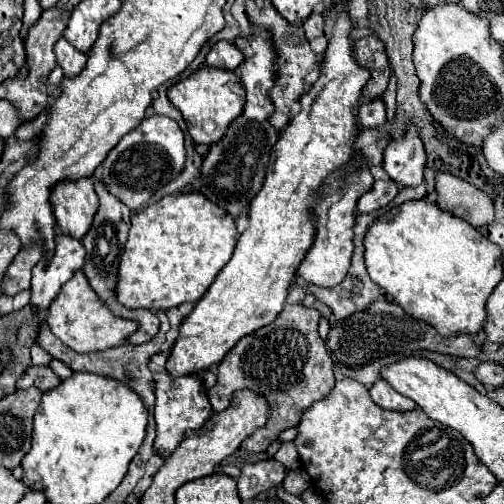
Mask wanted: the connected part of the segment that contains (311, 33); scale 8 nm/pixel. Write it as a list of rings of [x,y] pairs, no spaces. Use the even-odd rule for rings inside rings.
[[[311,13],[305,23],[303,23],[303,29],[305,29],[305,35],[307,39],[315,39],[315,37],[321,37],[323,35],[323,17],[319,13]]]

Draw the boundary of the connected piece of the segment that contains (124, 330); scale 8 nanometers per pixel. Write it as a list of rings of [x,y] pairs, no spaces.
[[[83,271],[75,273],[71,281],[63,285],[59,295],[53,299],[49,311],[47,311],[47,325],[51,333],[61,339],[67,347],[75,349],[77,353],[89,353],[89,351],[101,351],[109,349],[113,345],[127,343],[127,337],[137,329],[135,321],[125,321],[115,317],[97,297],[97,293],[87,283]]]

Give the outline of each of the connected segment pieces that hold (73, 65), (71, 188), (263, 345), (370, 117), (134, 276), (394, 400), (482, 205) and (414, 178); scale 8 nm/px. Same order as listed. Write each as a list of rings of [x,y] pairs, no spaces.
[[[61,37],[55,43],[55,57],[67,77],[75,77],[85,67],[85,61],[87,61],[87,55],[79,53],[79,49],[75,49],[71,43],[67,43],[65,37]]]
[[[91,179],[65,181],[55,185],[51,195],[55,219],[61,233],[83,239],[99,209],[99,199]]]
[[[285,305],[281,315],[267,327],[243,337],[227,353],[217,367],[217,385],[207,391],[209,403],[215,413],[227,409],[231,397],[239,389],[251,389],[265,397],[271,405],[271,417],[263,429],[257,429],[243,441],[243,449],[249,453],[263,453],[281,431],[295,427],[301,419],[301,411],[311,407],[315,401],[327,397],[335,385],[333,363],[327,355],[325,343],[317,333],[321,313],[305,305]]]
[[[373,99],[369,103],[361,103],[359,107],[359,129],[375,129],[375,127],[383,127],[385,125],[385,105],[381,99]]]
[[[201,193],[165,195],[131,217],[129,241],[121,255],[117,295],[127,309],[171,309],[203,297],[235,247],[235,219]]]
[[[379,379],[379,381],[369,389],[369,393],[371,393],[371,399],[373,399],[379,407],[383,407],[383,409],[409,411],[409,409],[415,409],[415,407],[417,407],[409,397],[397,393],[385,379]]]
[[[435,173],[435,191],[439,209],[451,211],[473,227],[483,227],[495,217],[491,197],[451,173]]]
[[[411,127],[401,141],[391,141],[383,155],[383,169],[389,179],[401,187],[415,187],[423,183],[425,169],[423,143],[415,127]]]

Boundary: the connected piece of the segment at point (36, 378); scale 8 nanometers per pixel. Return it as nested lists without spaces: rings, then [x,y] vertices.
[[[31,365],[31,369],[27,369],[27,373],[23,373],[23,377],[17,381],[17,389],[37,387],[41,391],[51,391],[59,383],[61,383],[61,379],[51,371],[51,367],[35,367],[35,365]]]

